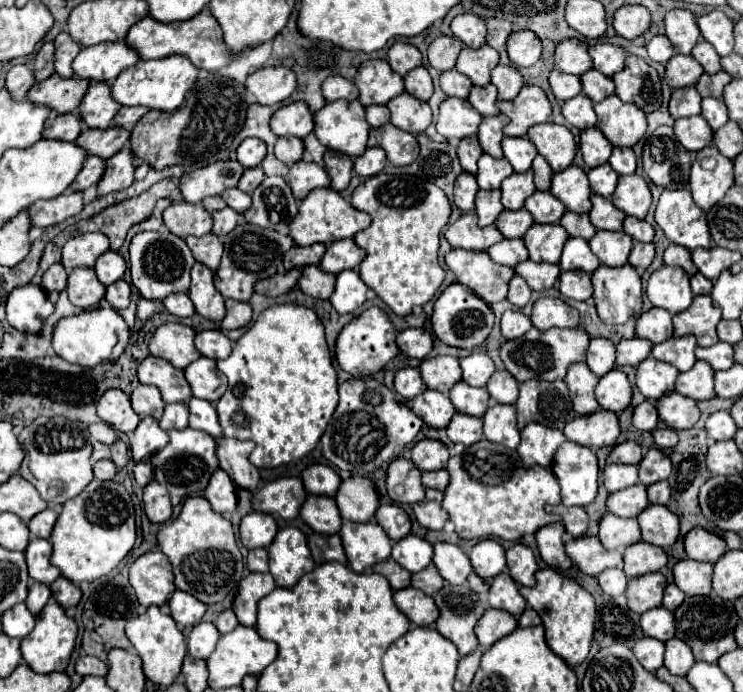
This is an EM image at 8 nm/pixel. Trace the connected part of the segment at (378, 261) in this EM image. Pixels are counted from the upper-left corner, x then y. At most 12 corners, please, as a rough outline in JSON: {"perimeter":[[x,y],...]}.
{"perimeter":[[379,173],[353,191],[371,215],[359,275],[395,315],[441,287],[445,193]]}

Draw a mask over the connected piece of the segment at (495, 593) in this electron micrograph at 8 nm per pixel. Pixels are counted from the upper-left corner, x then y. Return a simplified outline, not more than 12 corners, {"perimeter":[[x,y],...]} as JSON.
{"perimeter":[[505,571],[491,583],[489,605],[519,617],[525,599]]}

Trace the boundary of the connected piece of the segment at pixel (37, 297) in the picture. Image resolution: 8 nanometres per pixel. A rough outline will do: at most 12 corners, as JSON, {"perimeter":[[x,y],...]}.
{"perimeter":[[39,285],[15,287],[7,297],[7,323],[37,333],[53,313]]}

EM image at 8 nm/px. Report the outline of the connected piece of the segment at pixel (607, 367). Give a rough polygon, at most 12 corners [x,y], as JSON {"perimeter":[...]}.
{"perimeter":[[591,339],[587,365],[597,377],[615,367],[615,345]]}

